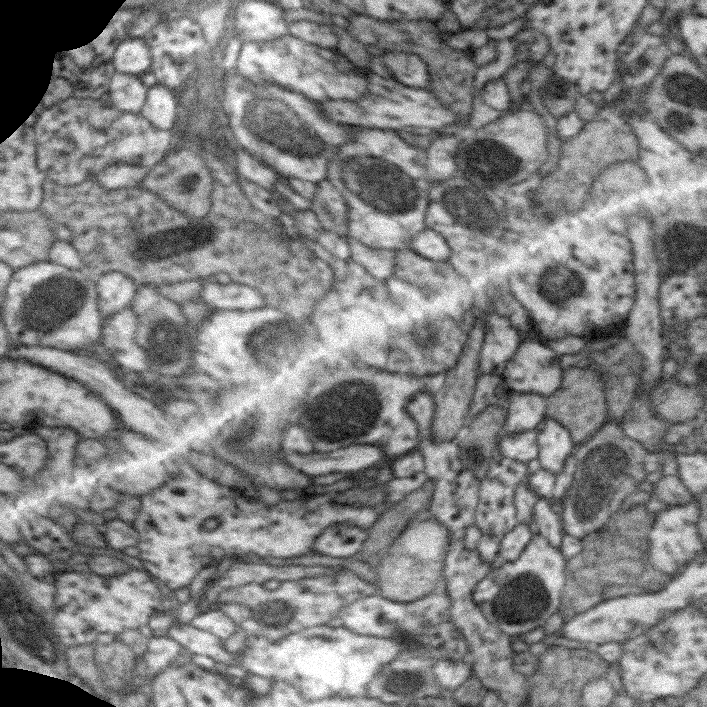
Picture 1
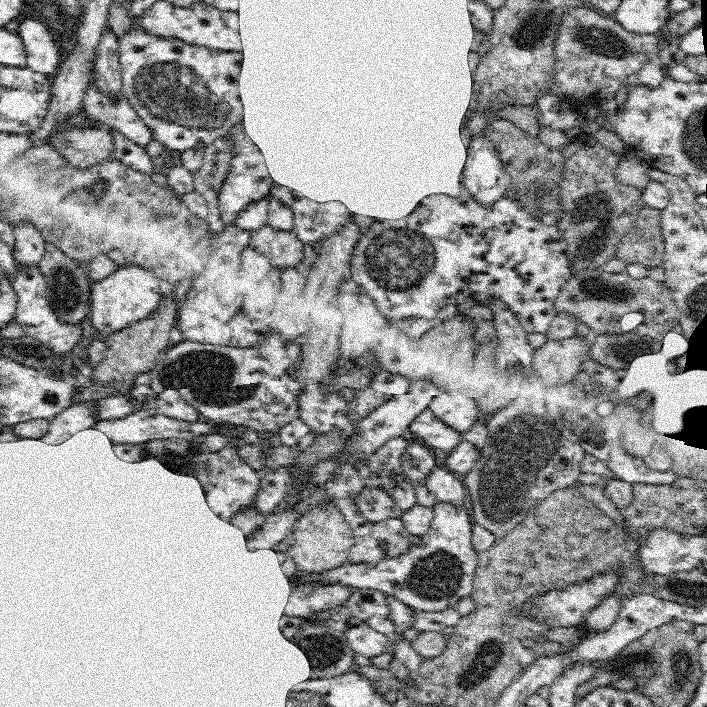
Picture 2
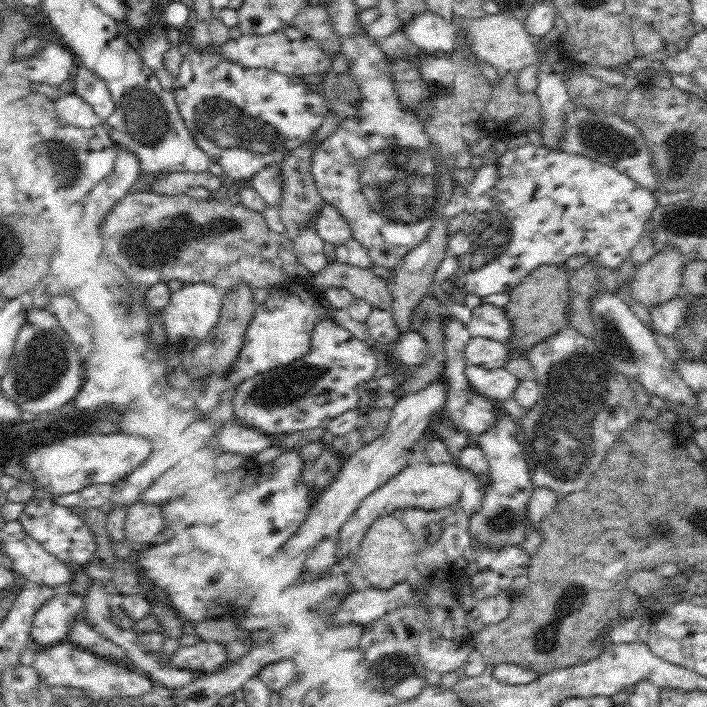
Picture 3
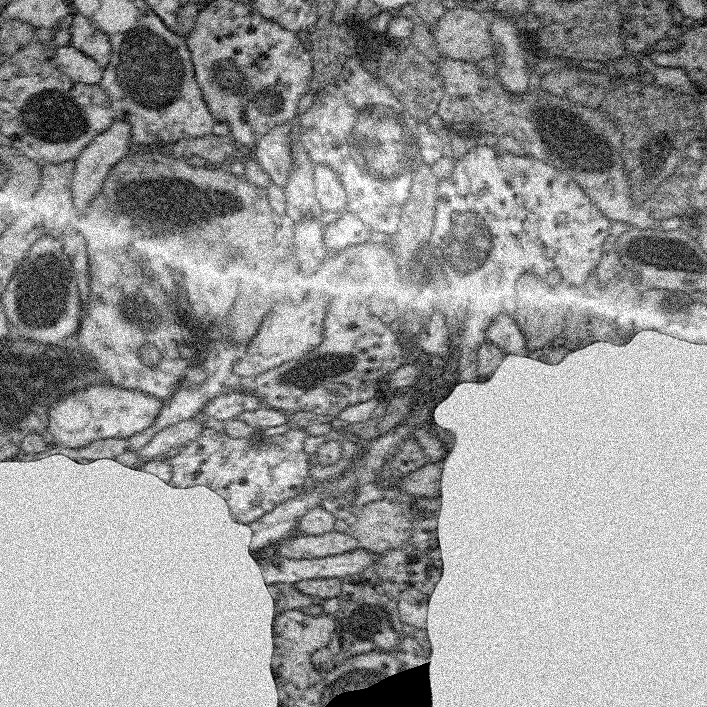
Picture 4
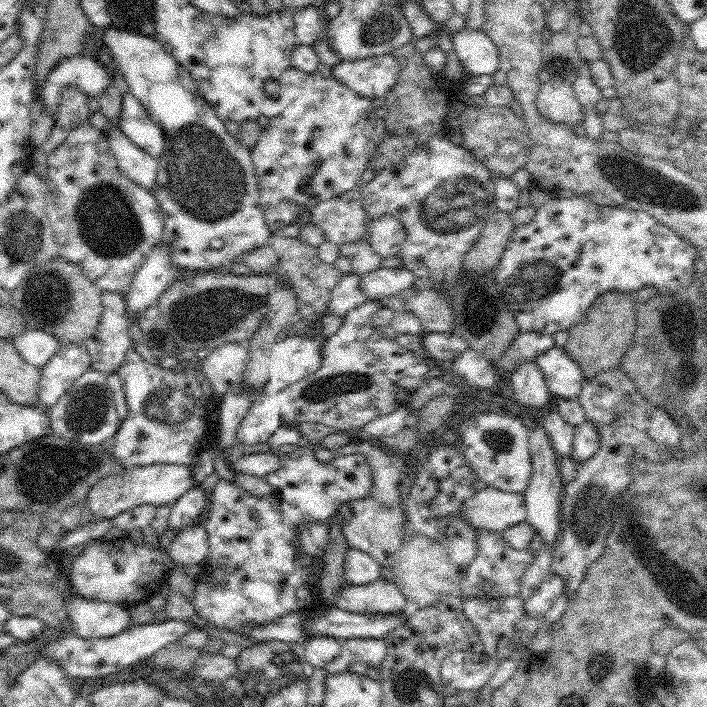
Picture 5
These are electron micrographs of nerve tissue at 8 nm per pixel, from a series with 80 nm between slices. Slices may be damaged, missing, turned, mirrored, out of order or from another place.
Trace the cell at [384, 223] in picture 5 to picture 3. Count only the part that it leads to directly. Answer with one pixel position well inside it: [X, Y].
[333, 229]

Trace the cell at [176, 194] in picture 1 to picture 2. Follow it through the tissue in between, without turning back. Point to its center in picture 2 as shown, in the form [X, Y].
[86, 147]

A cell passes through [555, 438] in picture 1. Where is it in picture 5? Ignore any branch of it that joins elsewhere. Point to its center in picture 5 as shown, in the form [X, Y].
[529, 385]

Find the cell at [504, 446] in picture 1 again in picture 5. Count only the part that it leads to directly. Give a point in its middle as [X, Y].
[562, 435]

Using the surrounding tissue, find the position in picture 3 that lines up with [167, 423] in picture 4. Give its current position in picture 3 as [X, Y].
[165, 465]

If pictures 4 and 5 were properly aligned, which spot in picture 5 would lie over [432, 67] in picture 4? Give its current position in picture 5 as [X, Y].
[521, 132]

